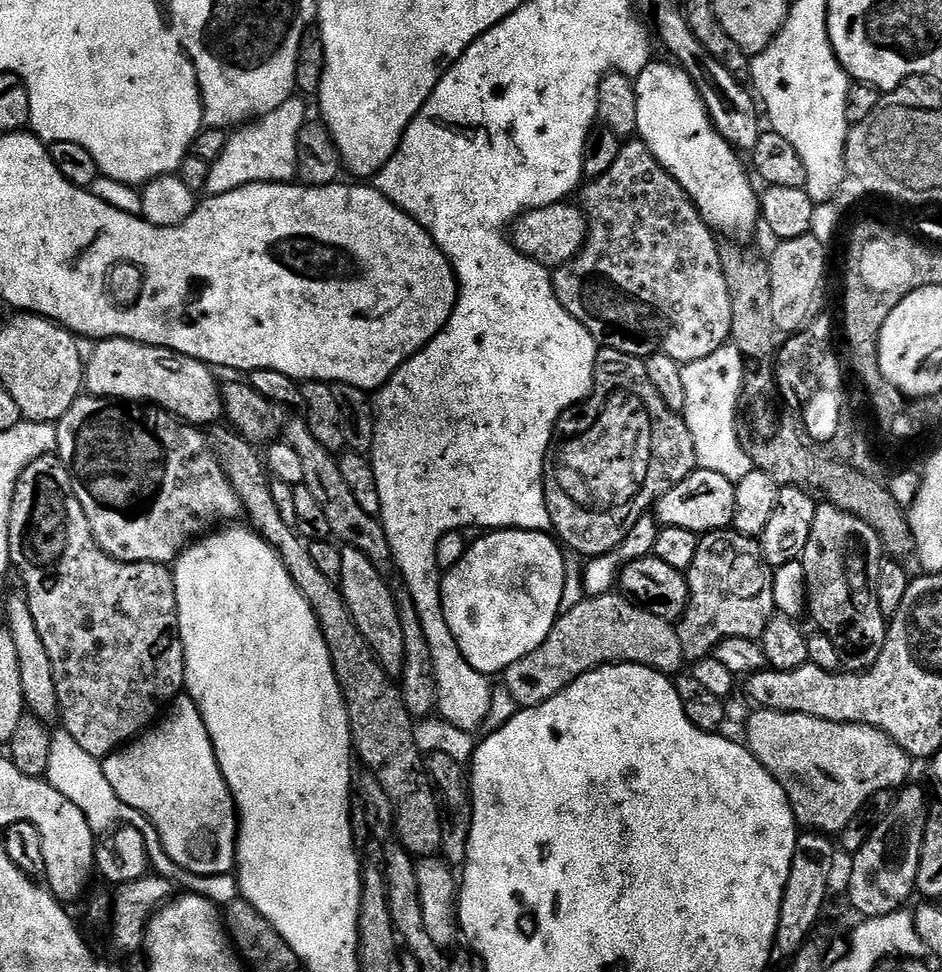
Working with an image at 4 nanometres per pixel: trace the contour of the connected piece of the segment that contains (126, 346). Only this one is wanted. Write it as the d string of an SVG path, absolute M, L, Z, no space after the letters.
M102 340L86 360L84 369L84 386L89 396L102 396L121 402L147 402L172 413L181 421L193 426L212 426L216 419L224 416L225 397L222 395L222 384L216 381L217 373L201 360L178 354L169 348L152 348L149 344L139 344L133 340Z

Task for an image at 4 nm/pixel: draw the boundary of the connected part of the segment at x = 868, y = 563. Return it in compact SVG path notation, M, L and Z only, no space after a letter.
M821 503L814 514L814 526L810 526L810 542L806 542L806 550L802 557L804 566L804 582L808 586L806 608L816 619L816 628L829 636L836 644L842 657L845 669L862 672L878 662L878 654L882 654L882 646L888 637L889 621L878 602L878 574L880 563L886 558L880 535L868 524L867 520L855 516L836 504Z

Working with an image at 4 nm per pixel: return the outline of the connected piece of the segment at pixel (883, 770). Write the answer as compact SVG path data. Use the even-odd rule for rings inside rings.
M757 707L755 711L756 713L748 720L748 740L746 740L746 747L754 753L758 758L758 762L762 762L762 766L766 766L766 770L770 770L770 774L774 774L774 778L782 786L782 790L786 790L788 801L796 815L796 823L801 829L823 832L825 834L839 834L846 826L850 826L850 818L854 818L854 814L858 814L858 810L862 810L862 806L866 806L866 802L874 794L878 794L878 790L886 790L887 788L896 790L909 783L908 775L912 772L912 764L914 764L913 757L909 756L907 750L899 742L894 738L890 738L890 734L880 728L875 728L869 724L830 722L822 718L814 718L810 714L779 712L778 710L770 710L769 708Z

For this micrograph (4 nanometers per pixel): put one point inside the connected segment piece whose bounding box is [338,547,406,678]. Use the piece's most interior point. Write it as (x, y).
(375, 609)

